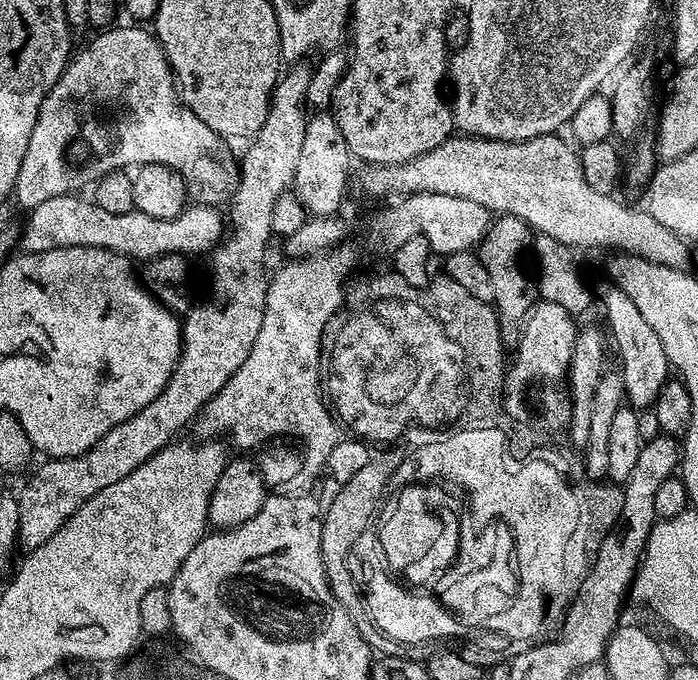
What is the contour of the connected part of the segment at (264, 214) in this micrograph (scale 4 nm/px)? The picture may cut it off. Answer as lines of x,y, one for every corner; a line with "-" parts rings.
296,62
292,68
277,79
276,89
272,91
272,100
268,103
266,122
262,122
262,130
251,141
252,144
244,152
244,161
238,164
238,183
232,195
230,207
226,212
226,220
230,227
220,243
212,249
212,293
201,304
196,304
182,320
180,338
180,360
172,377
166,382
162,394
150,402
150,406
142,406
138,414
134,414
126,422
114,426
90,450
77,456
48,458
44,465
28,480
28,485
18,492
18,518
20,534
18,537
25,549
31,550
42,546
61,526
66,523
98,490
106,490
106,486
114,486
114,482
122,482
126,474
138,470
142,462
146,462
155,452
161,452
167,444
173,443
175,432
180,432
188,423
195,421
203,413
204,405
210,403
226,386
228,379
246,362
250,350
254,346
254,338
258,338
258,330
262,330
262,314
266,306
266,290
269,273
264,273
264,251
268,248
268,240
273,239
270,217
274,210
274,202
284,192
293,187
298,170
298,154
302,151
302,141
306,139
306,126
310,115
308,104
308,87
312,81
312,68
307,63

